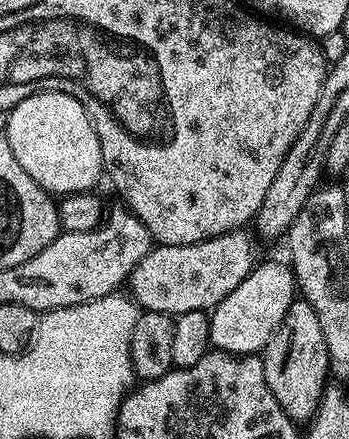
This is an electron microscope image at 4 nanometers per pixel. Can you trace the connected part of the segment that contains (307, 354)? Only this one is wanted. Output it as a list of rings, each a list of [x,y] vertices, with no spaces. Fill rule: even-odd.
[[[295,298],[294,304],[282,318],[282,324],[274,328],[267,338],[266,346],[260,352],[260,358],[266,389],[272,396],[273,402],[289,419],[295,421],[313,419],[328,383],[326,375],[328,379],[330,358],[312,305],[308,305],[306,299]]]

